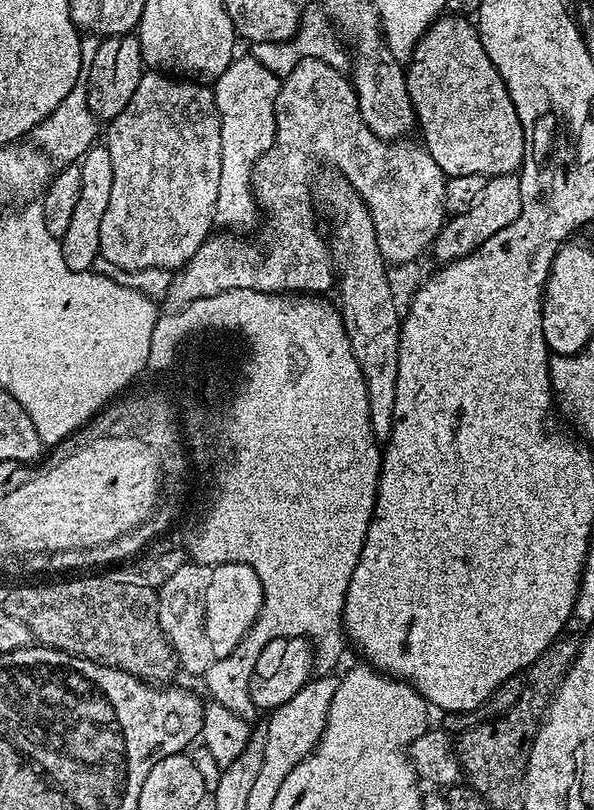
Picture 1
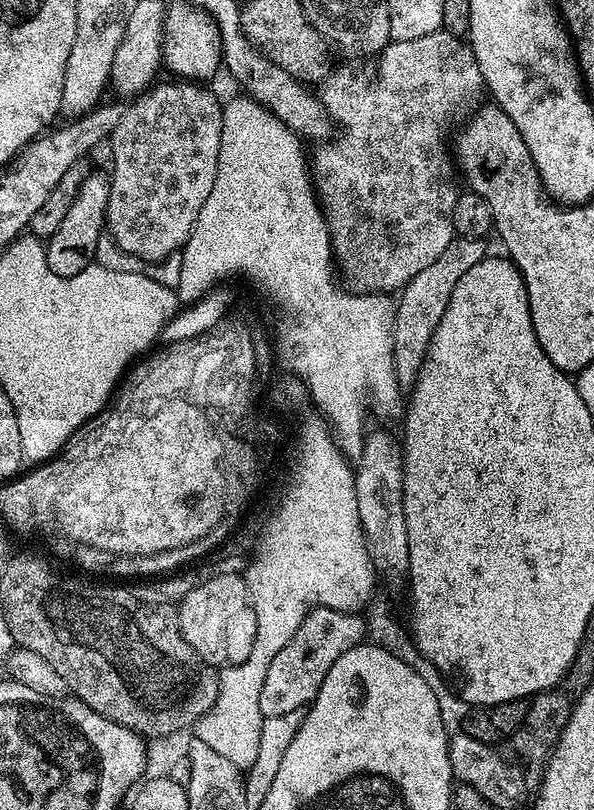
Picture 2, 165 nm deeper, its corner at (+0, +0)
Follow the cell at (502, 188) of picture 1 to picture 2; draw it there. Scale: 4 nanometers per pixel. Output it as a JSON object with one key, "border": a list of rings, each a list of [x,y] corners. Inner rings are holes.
{"border":[[[480,238],[453,240],[431,266],[426,266],[426,270],[414,274],[411,282],[401,289],[402,296],[395,305],[396,321],[392,335],[394,370],[396,381],[401,386],[415,384],[418,374],[424,369],[424,356],[434,338],[434,332],[438,330],[438,324],[442,322],[442,316],[446,314],[446,308],[450,306],[450,296],[454,294],[454,288],[458,286],[466,270],[471,270],[474,266],[478,266],[478,262],[484,260],[486,255],[484,243],[485,241]]]}

